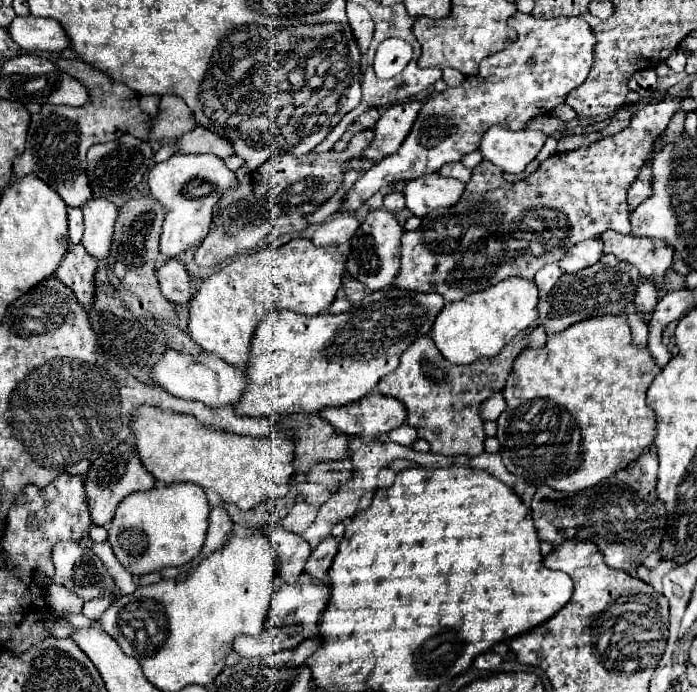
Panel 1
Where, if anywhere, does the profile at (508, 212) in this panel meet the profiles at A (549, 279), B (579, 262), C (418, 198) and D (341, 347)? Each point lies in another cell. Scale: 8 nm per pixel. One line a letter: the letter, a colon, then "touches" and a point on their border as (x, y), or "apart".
A: touches (542, 267)
B: touches (576, 244)
C: touches (448, 205)
D: touches (421, 291)

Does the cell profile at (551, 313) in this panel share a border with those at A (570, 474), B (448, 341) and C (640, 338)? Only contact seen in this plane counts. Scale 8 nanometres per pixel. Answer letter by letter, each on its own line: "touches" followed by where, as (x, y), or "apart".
A: touches (584, 319)
B: touches (537, 309)
C: touches (626, 303)

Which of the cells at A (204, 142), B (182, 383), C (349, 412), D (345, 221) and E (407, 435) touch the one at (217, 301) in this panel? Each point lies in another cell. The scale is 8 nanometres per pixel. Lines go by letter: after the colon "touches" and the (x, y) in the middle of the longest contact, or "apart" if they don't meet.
A: apart
B: touches (223, 360)
C: apart
D: touches (322, 246)
E: apart

